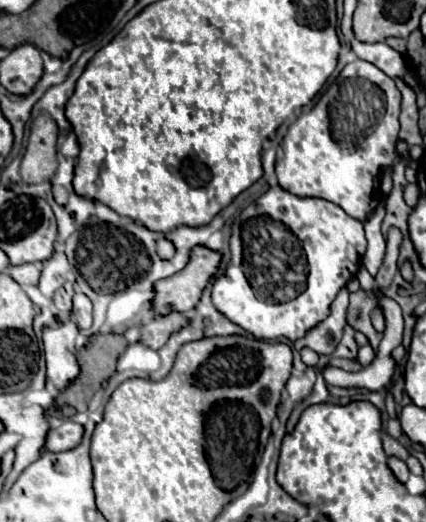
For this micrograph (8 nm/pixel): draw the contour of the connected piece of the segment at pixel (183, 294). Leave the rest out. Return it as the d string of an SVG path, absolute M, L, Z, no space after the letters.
M195 247L191 249L189 263L175 275L161 279L155 283L155 297L153 297L153 311L155 315L167 315L171 311L185 313L193 309L207 283L217 271L221 255L207 249Z

